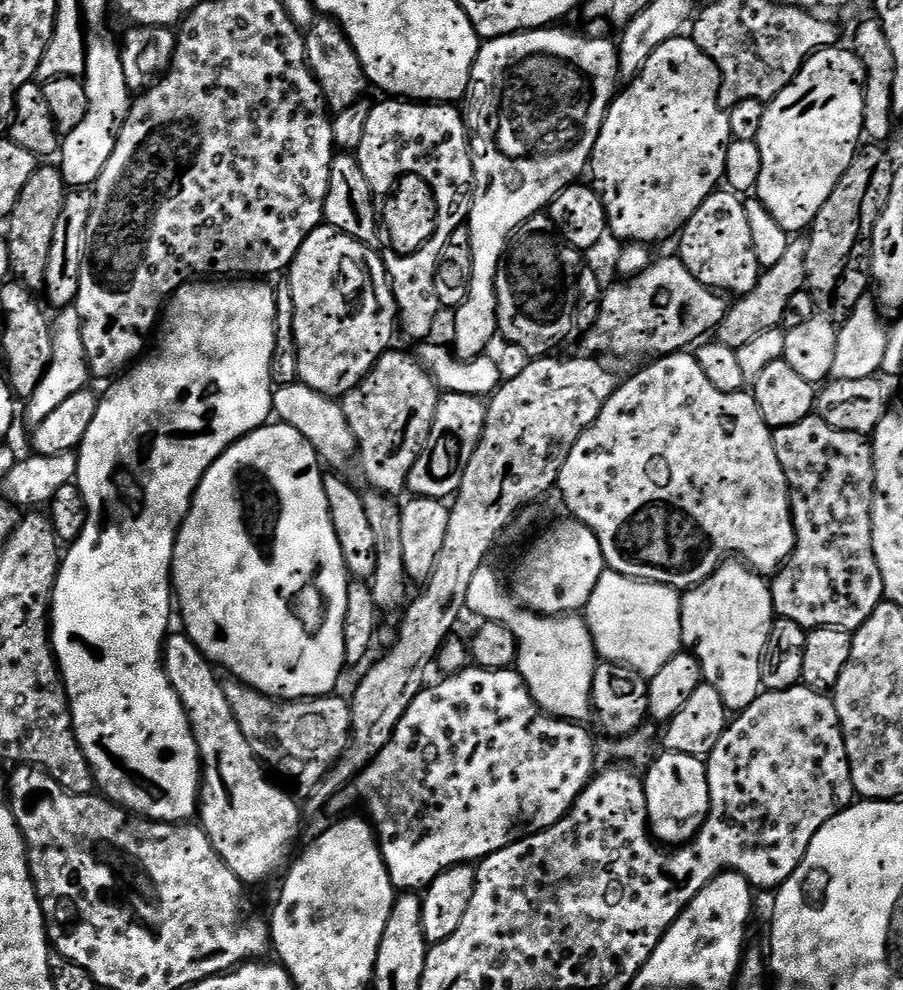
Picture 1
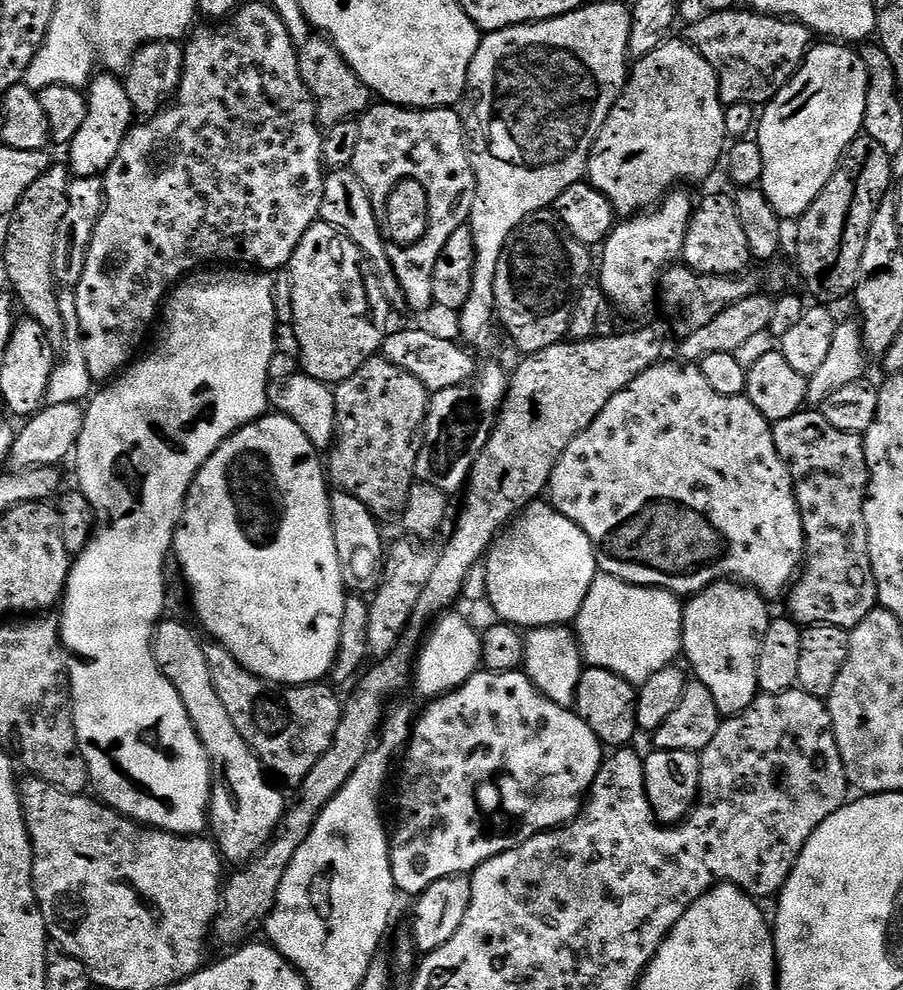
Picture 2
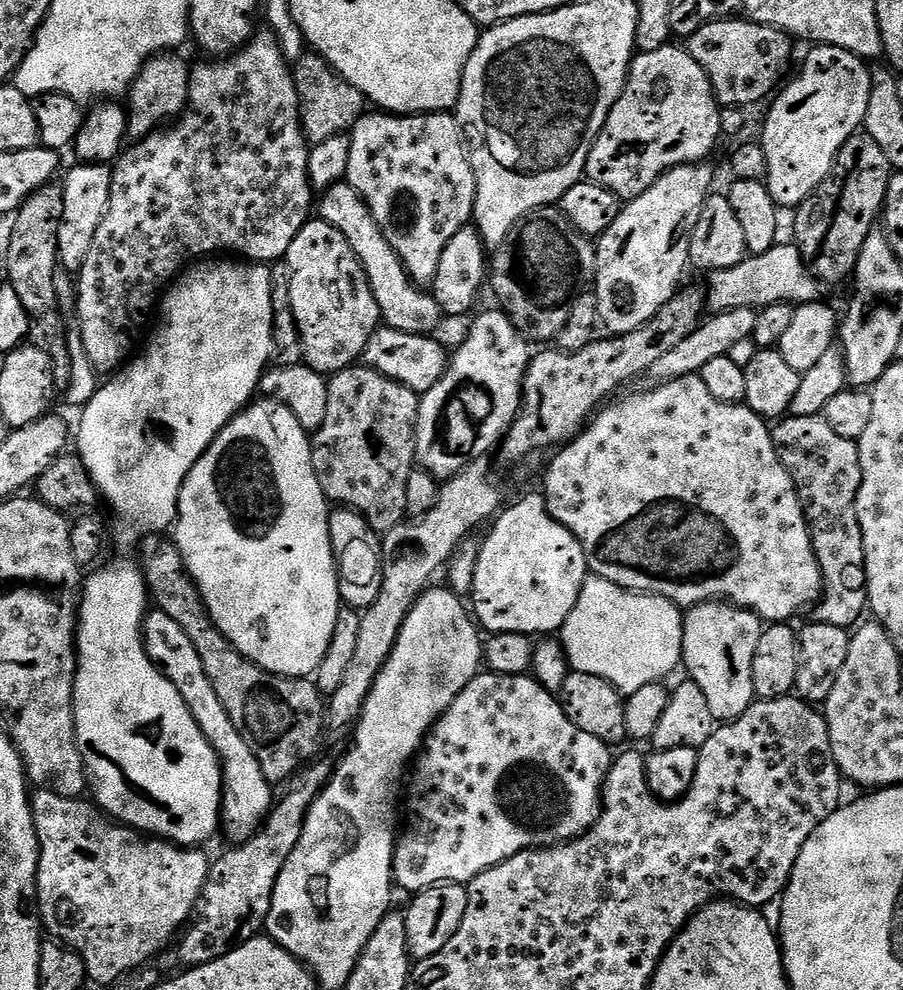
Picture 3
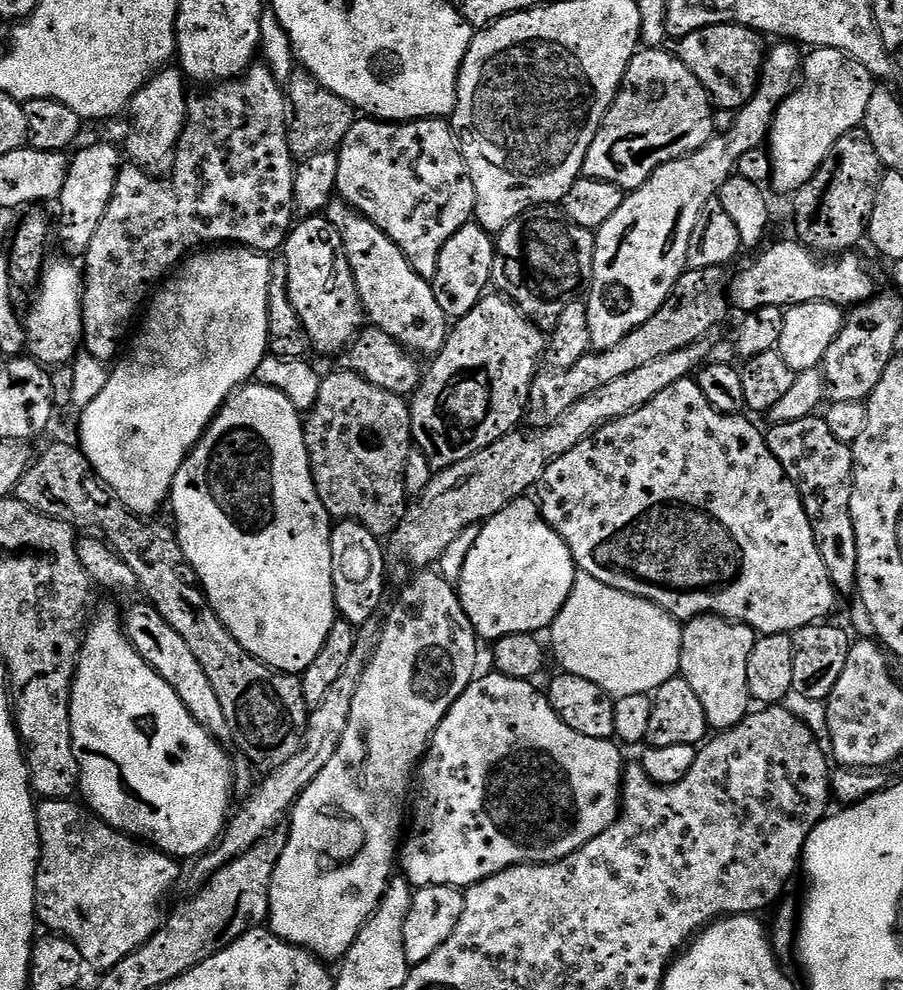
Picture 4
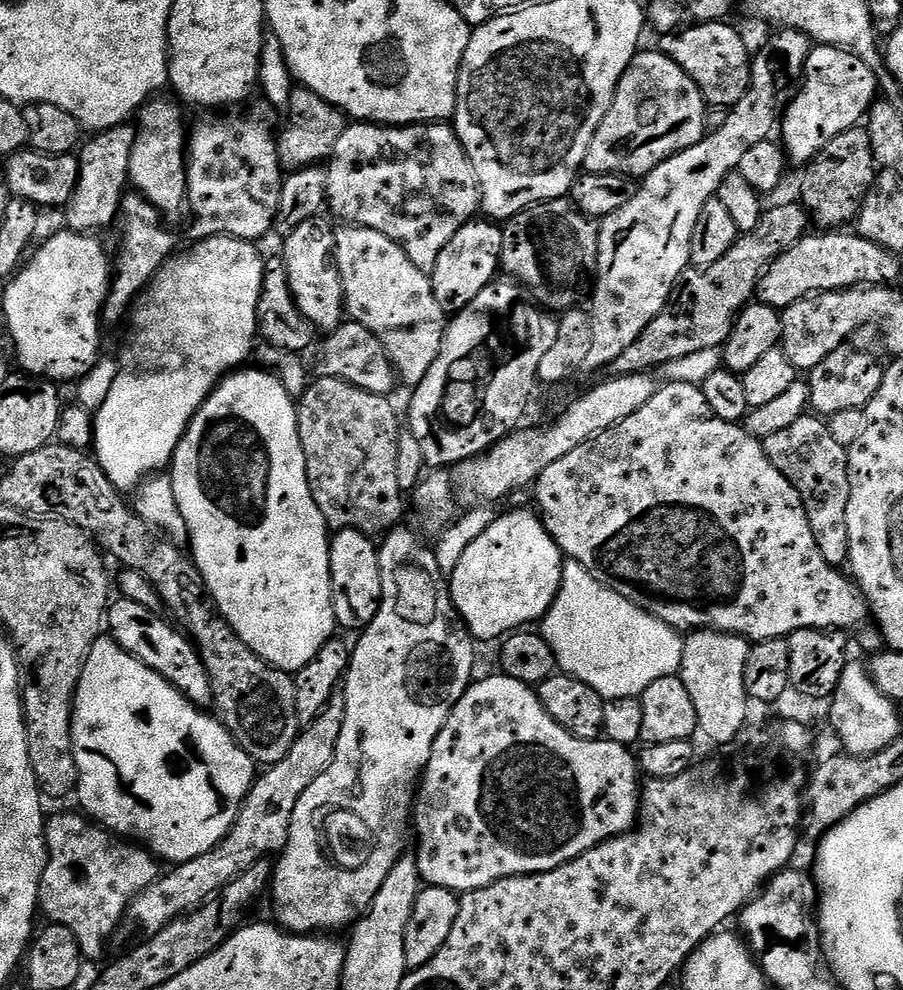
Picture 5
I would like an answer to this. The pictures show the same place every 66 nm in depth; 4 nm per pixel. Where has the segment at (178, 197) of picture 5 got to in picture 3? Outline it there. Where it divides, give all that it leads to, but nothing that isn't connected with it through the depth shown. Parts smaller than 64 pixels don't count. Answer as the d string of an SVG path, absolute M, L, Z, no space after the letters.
M167 52L153 56L144 64L142 70L131 84L127 94L126 110L128 113L128 135L134 142L150 136L165 124L179 119L187 109L189 98L189 74L191 65Z

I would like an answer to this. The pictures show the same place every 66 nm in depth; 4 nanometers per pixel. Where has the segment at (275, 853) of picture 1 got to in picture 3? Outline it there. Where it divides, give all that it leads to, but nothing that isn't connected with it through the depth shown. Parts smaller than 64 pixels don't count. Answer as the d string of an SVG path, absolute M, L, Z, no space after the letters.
M149 611L144 617L144 648L163 676L176 687L178 694L182 694L182 702L186 702L194 722L198 722L198 730L202 730L206 742L210 742L216 751L224 773L224 794L220 798L222 832L232 839L233 845L245 844L259 832L260 825L274 807L273 785L262 774L262 766L258 766L254 750L246 746L246 738L238 734L238 726L234 726L230 714L226 714L226 706L222 706L214 685L210 678L206 678L206 670L202 666L202 658L198 658L198 650L194 650L194 642L186 638L178 622L162 611Z

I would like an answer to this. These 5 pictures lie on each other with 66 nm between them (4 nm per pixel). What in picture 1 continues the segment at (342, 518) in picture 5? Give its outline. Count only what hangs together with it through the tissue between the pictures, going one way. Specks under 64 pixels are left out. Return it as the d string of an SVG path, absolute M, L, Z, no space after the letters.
M396 351L385 352L366 379L342 397L344 413L356 436L358 465L368 479L367 487L385 494L407 489L408 475L430 438L442 395L431 372L415 355Z

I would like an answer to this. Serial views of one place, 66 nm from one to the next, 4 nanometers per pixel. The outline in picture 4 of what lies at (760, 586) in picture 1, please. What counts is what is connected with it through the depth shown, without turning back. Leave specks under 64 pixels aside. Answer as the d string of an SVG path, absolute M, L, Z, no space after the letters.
M699 616L683 625L679 675L690 682L694 694L698 694L702 701L709 729L733 728L748 715L750 697L746 666L750 663L750 650L754 650L757 639L758 633L750 626L721 616Z

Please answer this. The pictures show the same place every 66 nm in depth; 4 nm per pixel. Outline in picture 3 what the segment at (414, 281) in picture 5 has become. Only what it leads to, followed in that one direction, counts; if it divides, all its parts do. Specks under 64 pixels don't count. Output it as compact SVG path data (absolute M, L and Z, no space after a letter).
M346 182L333 185L323 193L324 201L319 201L318 216L330 226L334 226L350 242L354 254L364 267L366 278L370 282L370 290L374 294L374 302L378 302L381 321L394 330L402 330L406 334L427 336L435 333L435 328L442 321L440 307L425 289L418 287L408 279L408 272L398 258L396 251L391 248L384 237L384 229L374 222L372 211L368 204Z

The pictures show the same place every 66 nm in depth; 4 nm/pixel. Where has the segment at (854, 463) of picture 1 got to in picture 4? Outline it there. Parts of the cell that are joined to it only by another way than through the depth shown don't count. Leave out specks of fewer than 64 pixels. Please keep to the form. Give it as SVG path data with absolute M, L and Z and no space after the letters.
M813 414L806 418L798 418L798 422L772 424L766 432L766 439L774 458L784 467L784 472L800 491L806 514L810 518L810 526L814 530L814 538L818 550L822 554L822 562L826 562L826 570L832 579L837 593L855 593L858 578L858 538L854 536L854 522L850 514L850 498L852 497L852 475L854 474L854 458L849 444L834 438L827 419Z

